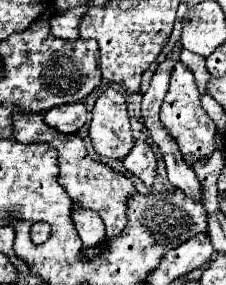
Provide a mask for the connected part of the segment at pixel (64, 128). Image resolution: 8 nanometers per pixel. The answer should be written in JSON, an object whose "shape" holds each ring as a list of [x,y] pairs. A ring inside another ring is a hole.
{"shape":[[[74,102],[74,104],[54,106],[52,110],[48,110],[44,114],[44,118],[52,128],[56,128],[64,134],[74,134],[84,126],[86,114],[88,114],[86,104],[84,102]]]}

